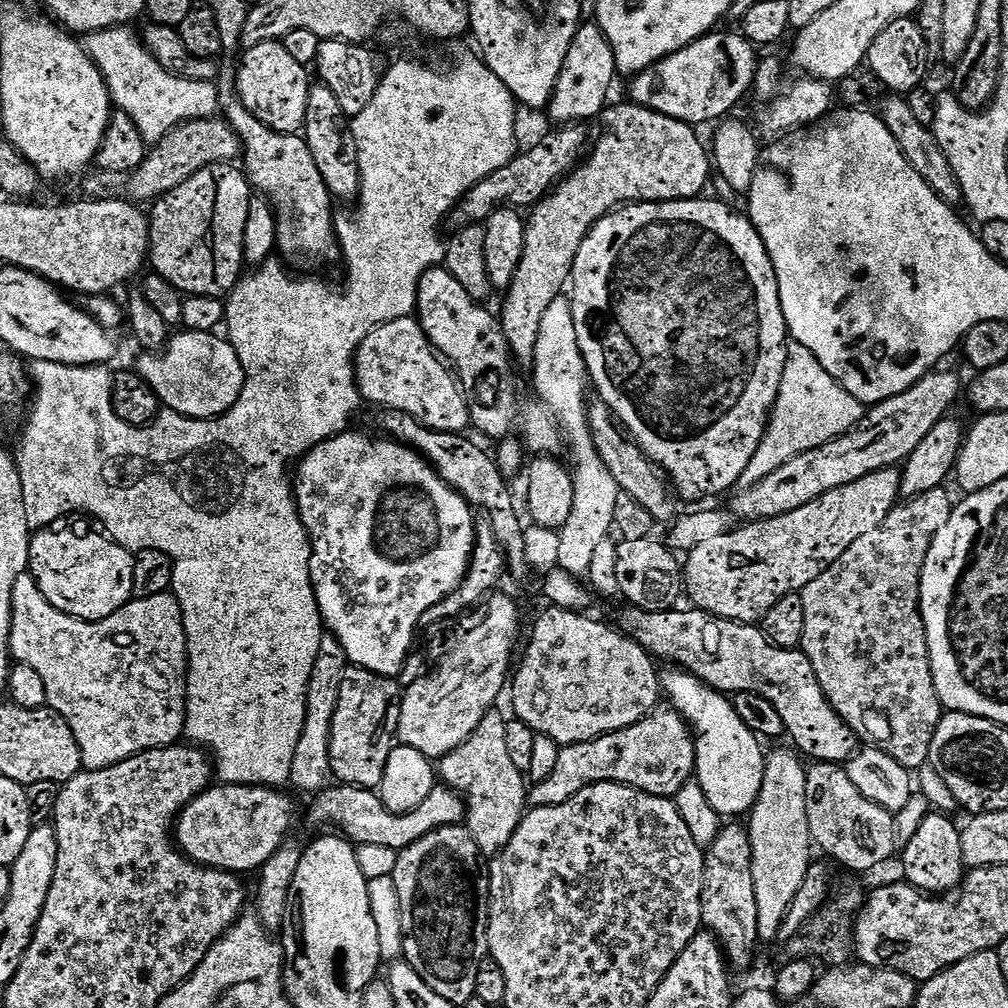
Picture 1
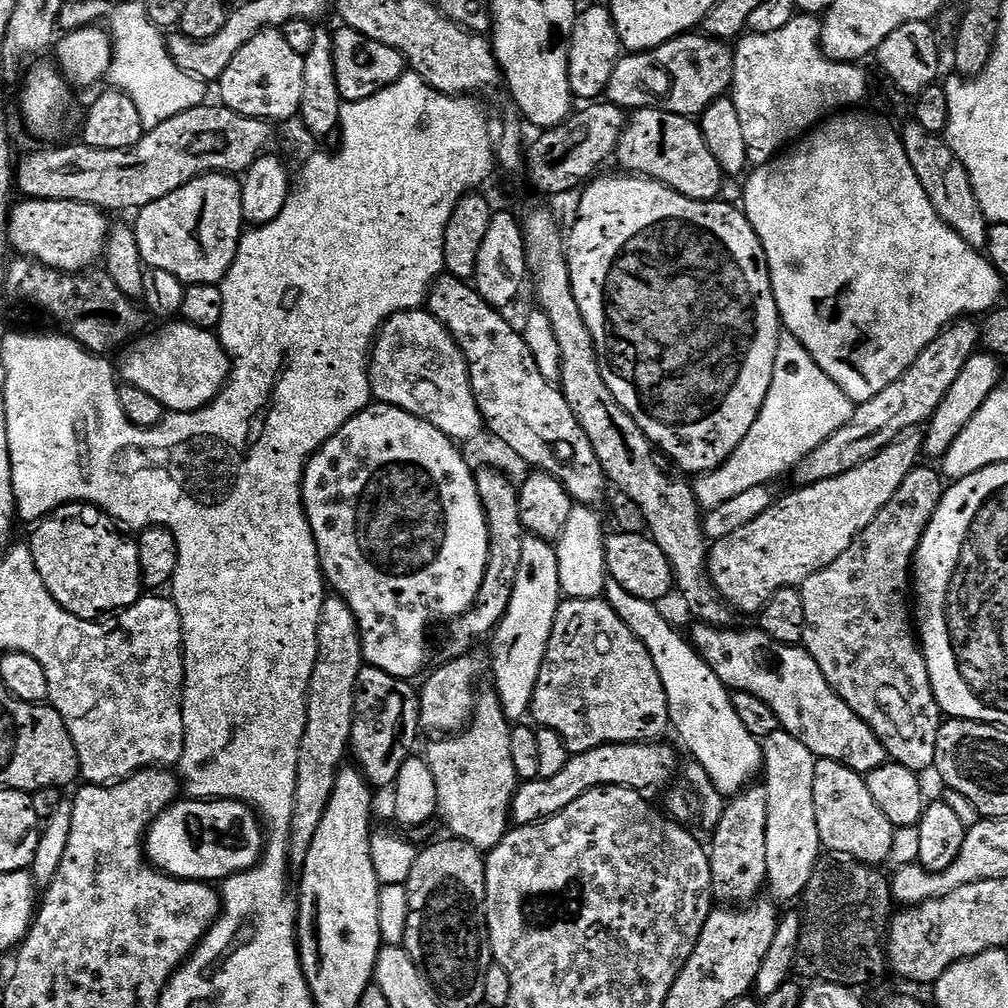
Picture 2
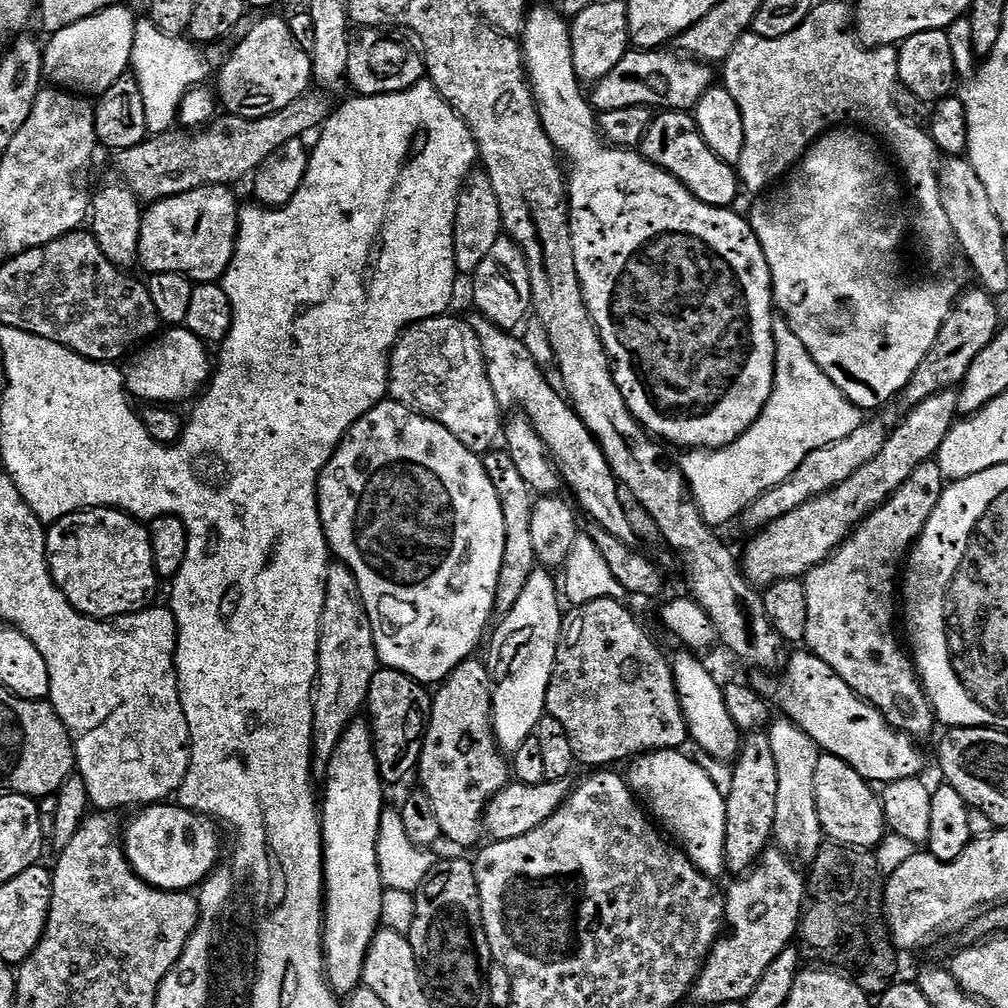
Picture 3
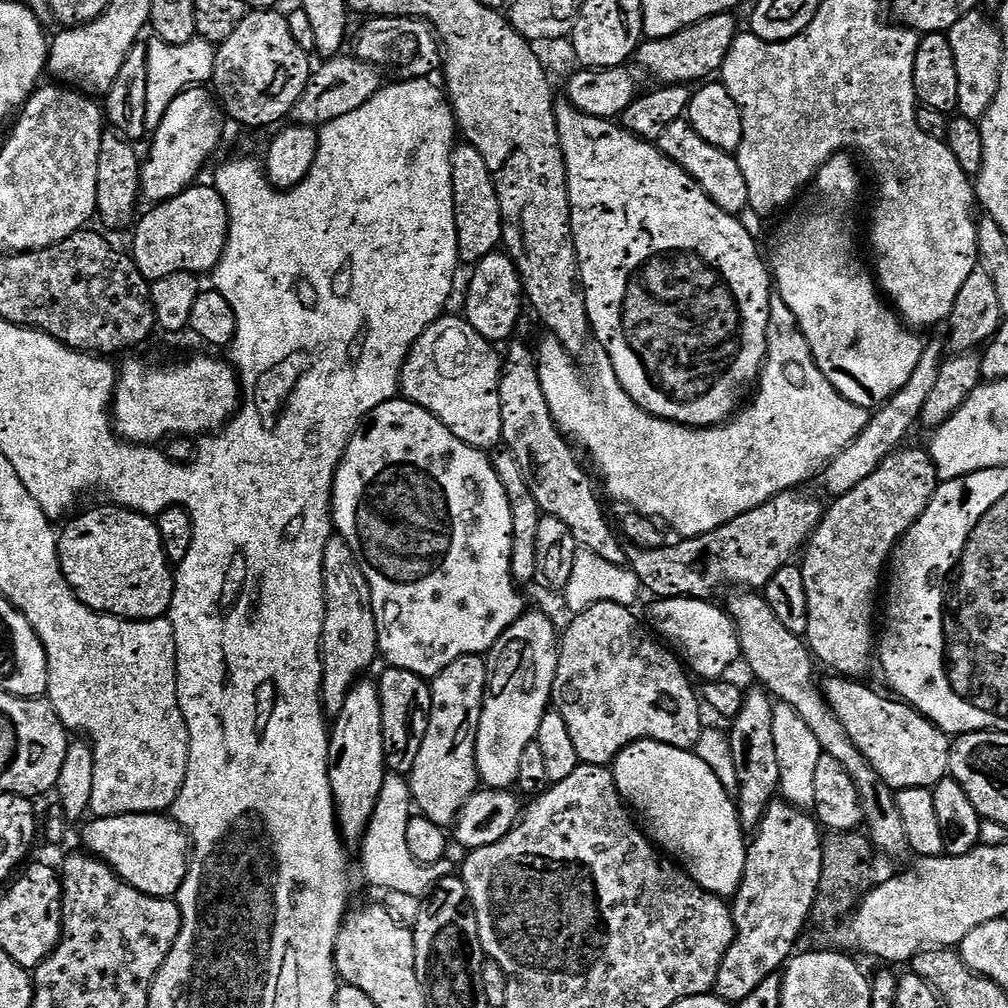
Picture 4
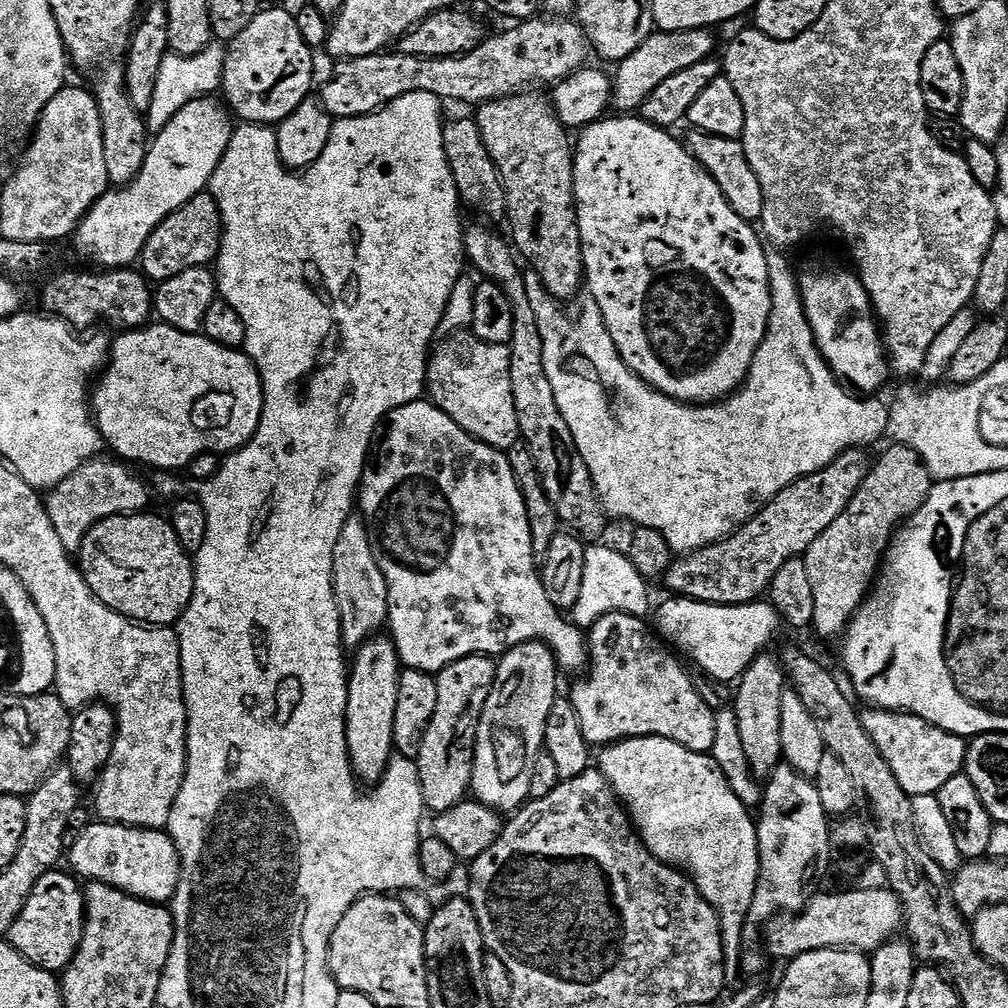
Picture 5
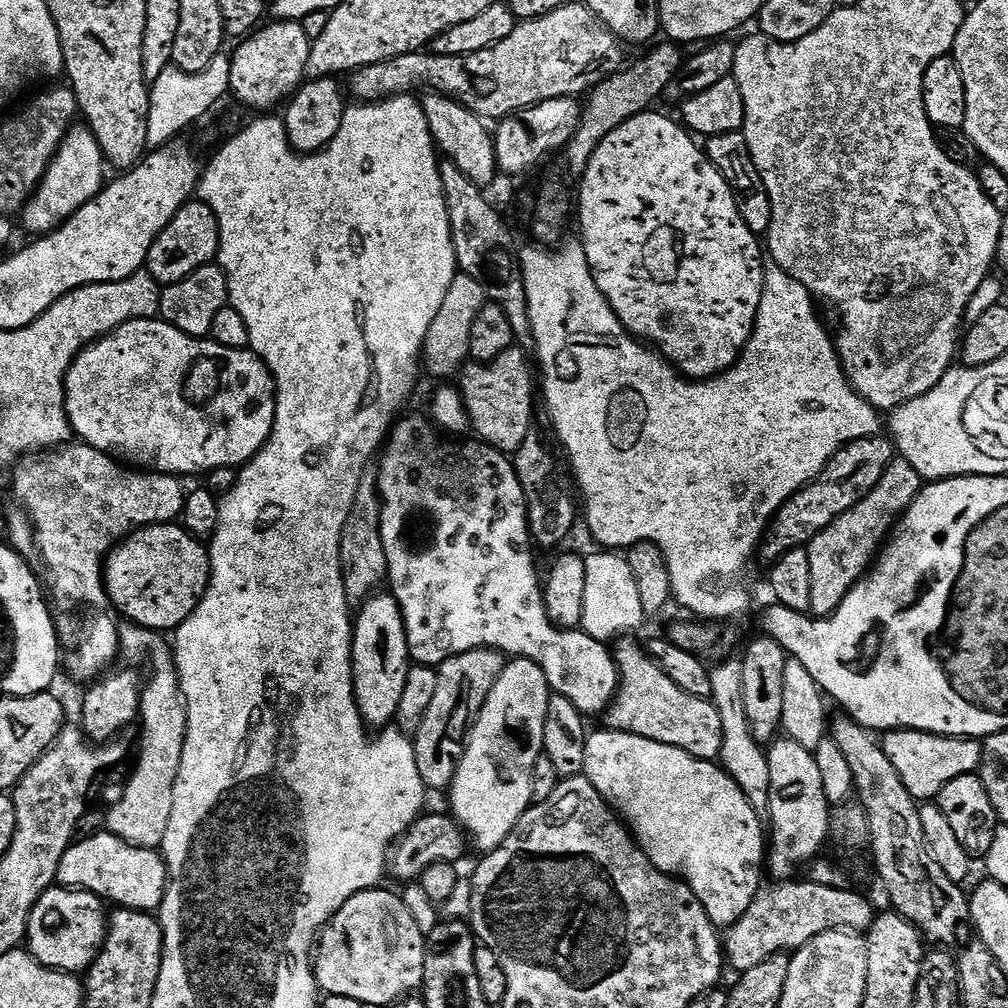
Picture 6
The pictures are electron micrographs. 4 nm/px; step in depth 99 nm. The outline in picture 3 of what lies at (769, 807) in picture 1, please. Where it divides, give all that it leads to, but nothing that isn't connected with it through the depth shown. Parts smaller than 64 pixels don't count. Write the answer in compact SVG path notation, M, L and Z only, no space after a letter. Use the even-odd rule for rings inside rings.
M787 718L773 719L767 729L774 763L778 766L778 810L774 810L775 843L793 857L810 862L820 852L826 837L818 822L818 802L814 798L814 770L822 754L816 743Z

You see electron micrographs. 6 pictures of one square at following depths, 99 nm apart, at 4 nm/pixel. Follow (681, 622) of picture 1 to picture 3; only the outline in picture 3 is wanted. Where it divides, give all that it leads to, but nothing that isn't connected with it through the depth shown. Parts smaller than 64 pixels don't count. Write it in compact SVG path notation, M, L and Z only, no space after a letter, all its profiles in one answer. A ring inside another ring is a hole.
M807 650L793 652L796 653L788 660L788 673L777 684L768 677L771 676L768 674L757 675L760 677L754 681L754 684L764 694L769 694L768 692L776 688L775 707L780 707L784 711L781 713L787 719L794 721L816 743L821 753L842 758L850 767L858 770L863 780L876 786L893 784L895 780L911 780L921 775L920 771L924 768L924 756L916 749L917 741L913 737L888 724L884 715L880 713L880 709L866 702L858 694L854 694L854 690L850 690L850 686L846 686L846 682L842 682L842 678L838 678L838 674L834 674L834 670L826 666L826 662L822 662L822 658L818 658L813 652Z

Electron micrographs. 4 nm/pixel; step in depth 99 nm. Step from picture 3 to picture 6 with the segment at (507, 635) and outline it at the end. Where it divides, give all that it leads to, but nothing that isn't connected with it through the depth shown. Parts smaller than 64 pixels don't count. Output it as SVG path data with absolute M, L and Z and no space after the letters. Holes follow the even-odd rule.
M512 658L505 663L494 690L486 698L479 716L475 717L464 745L464 757L452 780L451 815L465 833L481 848L481 853L493 852L522 818L522 814L533 803L532 775L538 758L544 751L544 727L550 689L546 674L533 660Z

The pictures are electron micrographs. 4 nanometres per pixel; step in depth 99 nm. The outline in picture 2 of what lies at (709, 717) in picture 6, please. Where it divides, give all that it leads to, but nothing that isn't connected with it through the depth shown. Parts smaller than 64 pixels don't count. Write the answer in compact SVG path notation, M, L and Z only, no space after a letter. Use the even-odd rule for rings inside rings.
M603 598L561 599L550 642L546 646L546 658L534 686L530 716L537 720L535 723L540 728L557 732L572 754L589 752L603 744L656 742L670 728L666 690L662 678L658 678L658 670L654 670L654 658L650 658L646 646L630 634L630 626L618 618Z

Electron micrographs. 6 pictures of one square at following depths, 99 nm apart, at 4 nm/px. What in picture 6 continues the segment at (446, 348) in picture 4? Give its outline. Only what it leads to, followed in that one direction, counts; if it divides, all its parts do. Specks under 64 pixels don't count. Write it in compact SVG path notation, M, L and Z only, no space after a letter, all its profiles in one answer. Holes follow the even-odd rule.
M513 346L506 350L498 358L494 358L490 364L472 362L459 373L458 391L464 399L464 409L468 412L471 431L476 431L475 435L483 443L498 449L505 454L511 454L526 442L526 434L533 431L532 424L532 368L528 365L528 356L520 349L520 346Z

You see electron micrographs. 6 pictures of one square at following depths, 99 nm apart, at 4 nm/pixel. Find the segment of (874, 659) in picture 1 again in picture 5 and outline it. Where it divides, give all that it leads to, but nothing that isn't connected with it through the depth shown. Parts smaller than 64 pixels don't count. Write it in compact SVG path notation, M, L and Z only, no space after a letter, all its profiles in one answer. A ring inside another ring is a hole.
M893 443L880 457L875 457L862 486L852 501L814 538L802 559L814 594L814 618L811 627L820 636L836 636L847 629L881 571L882 561L902 522L924 505L934 477L920 455L907 444Z

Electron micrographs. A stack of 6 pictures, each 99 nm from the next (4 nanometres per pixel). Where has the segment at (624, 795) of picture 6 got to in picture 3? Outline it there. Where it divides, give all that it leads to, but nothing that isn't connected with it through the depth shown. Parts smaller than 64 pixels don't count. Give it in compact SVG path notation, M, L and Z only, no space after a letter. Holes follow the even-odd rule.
M662 748L658 752L643 753L627 765L628 787L638 797L639 803L650 813L651 819L692 859L692 865L709 878L725 875L724 847L726 846L726 802L718 794L718 786L710 782L706 770L698 766L691 755L680 750Z

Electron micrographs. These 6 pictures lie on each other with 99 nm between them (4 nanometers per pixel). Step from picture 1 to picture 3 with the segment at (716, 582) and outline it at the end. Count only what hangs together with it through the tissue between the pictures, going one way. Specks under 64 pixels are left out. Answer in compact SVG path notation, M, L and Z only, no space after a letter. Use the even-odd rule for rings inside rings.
M952 390L927 396L909 411L912 413L897 428L891 429L880 453L850 474L850 478L759 529L744 556L742 552L745 578L757 586L767 586L776 580L795 580L827 560L864 517L903 486L917 466L939 453L946 434L950 434L952 425L957 423L957 404L956 392Z

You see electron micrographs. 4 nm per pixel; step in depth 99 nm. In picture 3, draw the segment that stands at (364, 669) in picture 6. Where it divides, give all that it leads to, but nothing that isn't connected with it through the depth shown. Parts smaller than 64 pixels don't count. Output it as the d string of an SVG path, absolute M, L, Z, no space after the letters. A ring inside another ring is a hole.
M363 719L353 720L342 738L338 738L338 746L334 746L334 754L328 763L328 774L323 777L322 784L324 792L322 788L320 833L324 839L324 975L328 978L329 988L337 997L343 998L361 987L368 947L372 945L380 924L382 894L385 890L376 847L380 837L380 819L386 810L386 785L380 779L371 729Z

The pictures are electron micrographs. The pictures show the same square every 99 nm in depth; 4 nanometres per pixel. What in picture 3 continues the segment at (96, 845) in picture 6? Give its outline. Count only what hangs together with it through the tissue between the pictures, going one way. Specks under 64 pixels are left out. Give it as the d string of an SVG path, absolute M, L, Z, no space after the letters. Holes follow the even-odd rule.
M172 802L153 804L137 812L122 832L124 855L133 870L163 892L183 892L203 884L222 856L217 825L209 817Z

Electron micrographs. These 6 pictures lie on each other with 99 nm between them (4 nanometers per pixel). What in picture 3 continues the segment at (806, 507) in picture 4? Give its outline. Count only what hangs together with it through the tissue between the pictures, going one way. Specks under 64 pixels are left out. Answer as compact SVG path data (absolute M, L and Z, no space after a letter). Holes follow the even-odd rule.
M479 314L473 317L470 323L476 332L476 337L480 339L484 368L488 372L494 398L501 409L519 410L527 416L538 438L542 438L548 455L555 461L561 481L572 491L571 499L578 508L580 503L579 511L581 513L584 511L592 519L591 523L595 527L606 530L606 534L618 538L618 542L637 547L639 545L637 535L634 534L634 530L630 530L630 522L626 522L626 514L622 510L621 485L610 470L598 442L590 434L590 430L586 430L582 418L578 418L571 404L558 391L557 385L555 383L552 385L544 377L545 369L536 364L534 358L530 358L530 350L519 335L492 324Z

